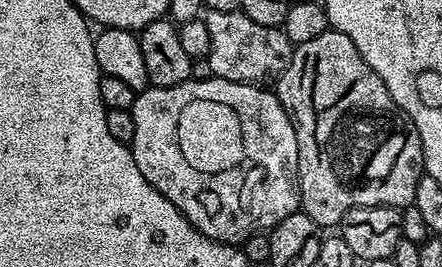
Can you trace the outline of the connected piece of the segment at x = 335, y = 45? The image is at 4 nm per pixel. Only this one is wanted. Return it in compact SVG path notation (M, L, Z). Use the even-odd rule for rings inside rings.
M329 30L325 34L320 34L317 38L312 38L309 42L298 45L292 51L289 66L280 74L273 91L279 97L283 109L289 114L289 118L293 122L293 130L297 134L297 170L299 171L299 202L301 210L309 218L313 218L313 222L317 222L320 229L334 229L341 222L343 215L355 207L389 206L390 208L402 210L414 205L417 182L425 174L421 138L417 134L413 121L399 109L397 102L393 102L385 82L381 82L381 78L377 78L377 74L369 66L369 62L365 62L365 58L361 58L357 46L353 46L353 42L349 42L349 38L345 34Z

